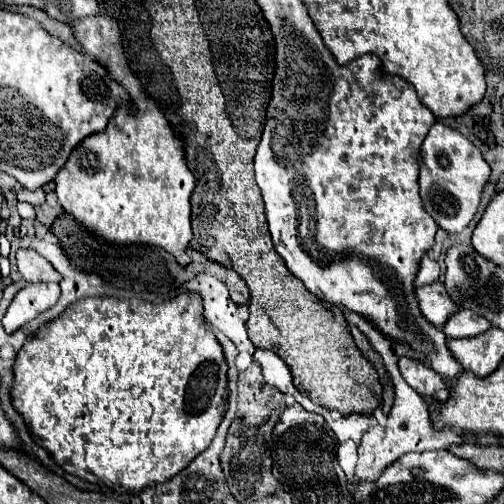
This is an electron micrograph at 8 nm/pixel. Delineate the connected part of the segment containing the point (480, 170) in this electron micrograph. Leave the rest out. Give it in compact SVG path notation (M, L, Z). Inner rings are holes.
M436 122L420 150L420 196L428 214L448 232L462 232L474 218L482 190L488 182L490 168L480 150L470 144L460 132Z

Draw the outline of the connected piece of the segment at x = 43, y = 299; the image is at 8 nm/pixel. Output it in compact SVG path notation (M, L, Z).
M26 284L14 296L12 304L8 306L6 316L2 318L6 334L14 334L24 324L32 322L42 312L50 310L60 296L58 284Z

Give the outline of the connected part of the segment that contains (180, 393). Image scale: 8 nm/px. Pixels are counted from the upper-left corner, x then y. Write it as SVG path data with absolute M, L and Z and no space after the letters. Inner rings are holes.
M182 292L164 304L152 304L138 298L132 300L84 298L80 302L74 302L62 316L58 316L54 322L40 328L38 336L28 340L28 344L24 344L24 348L18 352L14 362L14 372L16 372L16 384L12 390L14 408L22 414L32 434L40 440L40 446L50 450L56 464L60 464L66 472L82 480L108 488L122 486L128 492L140 492L150 484L170 480L180 470L184 470L198 454L202 454L204 448L208 448L212 436L216 436L216 430L224 418L222 408L226 406L226 396L228 396L228 364L224 358L222 344L206 328L206 320L202 312L204 312L202 296L196 292Z

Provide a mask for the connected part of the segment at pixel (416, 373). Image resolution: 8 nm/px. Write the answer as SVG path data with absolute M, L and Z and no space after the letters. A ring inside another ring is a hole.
M400 356L398 366L400 366L400 372L402 372L404 380L416 392L420 392L420 396L424 396L424 398L436 398L440 402L448 400L450 394L448 394L446 382L430 366L426 366L424 362L420 362L416 358L410 358L410 356Z

